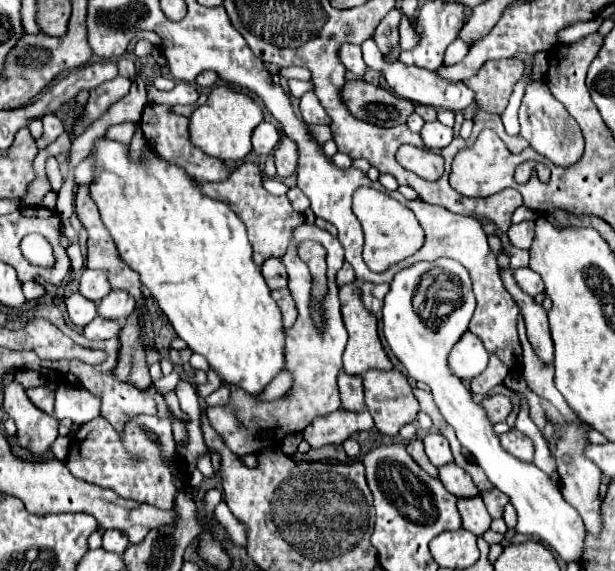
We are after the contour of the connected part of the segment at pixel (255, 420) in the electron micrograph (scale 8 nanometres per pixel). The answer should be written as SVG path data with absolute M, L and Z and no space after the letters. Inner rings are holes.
M303 223L295 229L293 233L293 243L289 245L287 253L281 257L288 275L288 289L297 303L297 311L299 317L295 321L295 325L291 329L285 331L287 335L287 345L285 345L285 369L293 371L295 375L295 383L293 383L293 395L287 399L277 399L277 401L269 401L269 403L257 403L257 399L253 395L247 395L243 389L239 387L231 387L231 403L227 407L211 407L205 411L211 427L225 427L223 429L223 437L229 439L231 431L235 431L235 427L239 427L239 455L245 453L255 453L257 451L257 443L253 443L255 437L259 437L259 441L267 439L263 435L265 429L277 429L277 433L273 435L275 441L279 441L285 433L301 433L315 417L323 417L331 411L341 409L341 397L339 397L339 389L337 389L337 375L341 371L341 355L347 343L347 331L341 319L341 311L339 311L339 297L337 297L337 285L335 285L335 275L343 265L343 249L339 239L333 239L331 233L327 233L325 229L319 229L317 225L309 225ZM313 239L317 243L321 243L327 251L327 295L323 297L321 305L321 317L323 317L323 325L317 327L317 323L311 317L311 289L313 289L313 277L309 273L309 267L299 259L297 255L297 245L301 241Z

